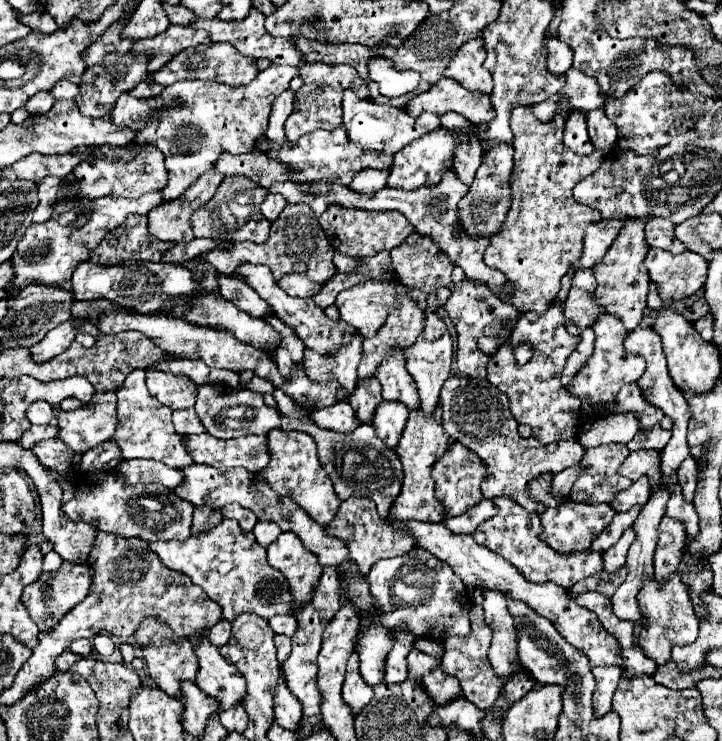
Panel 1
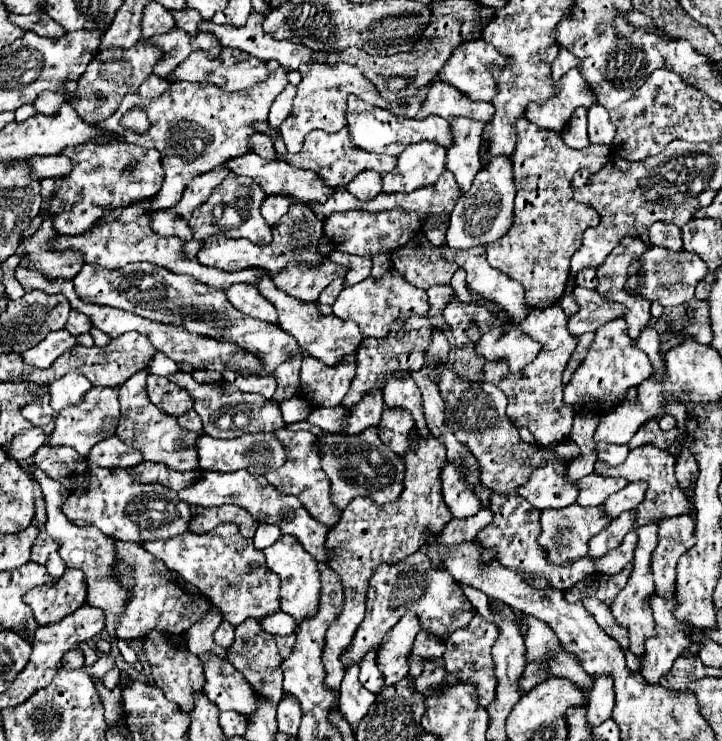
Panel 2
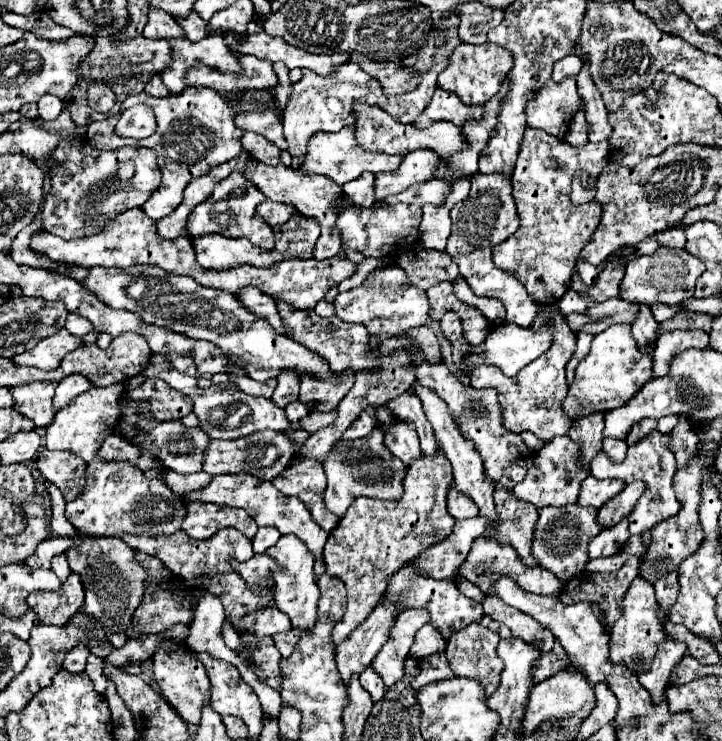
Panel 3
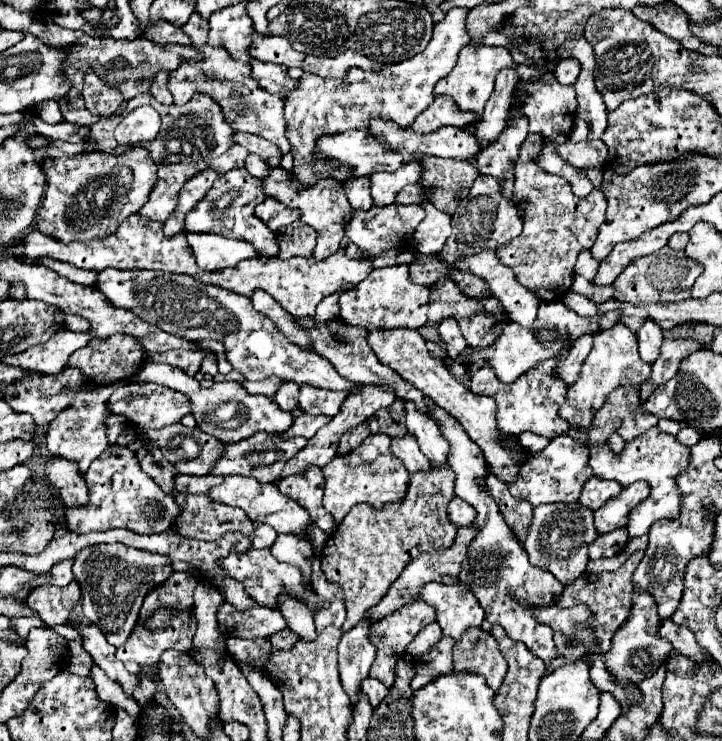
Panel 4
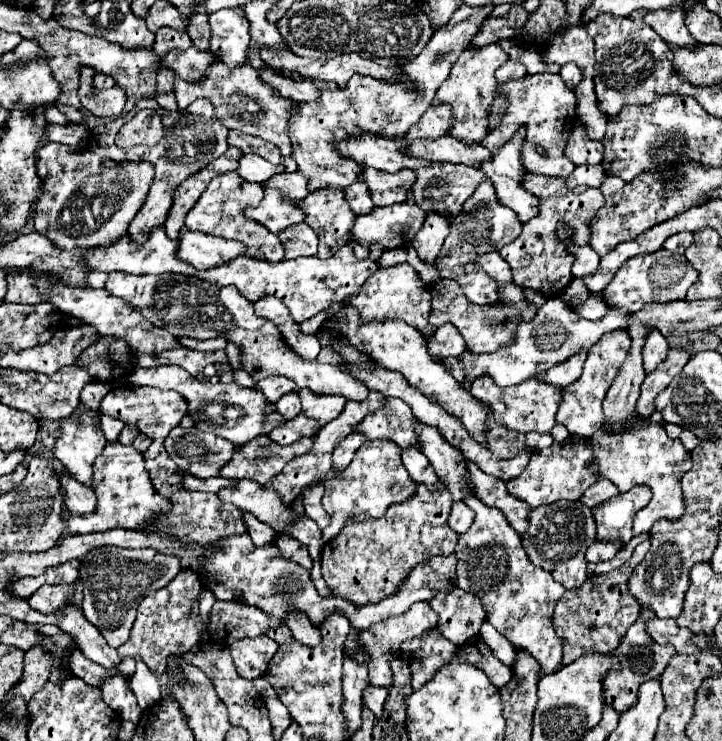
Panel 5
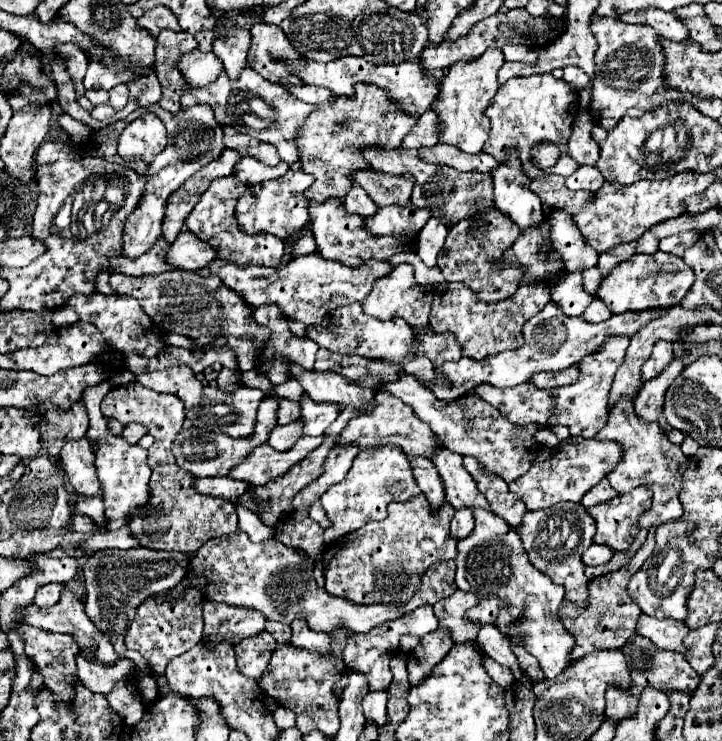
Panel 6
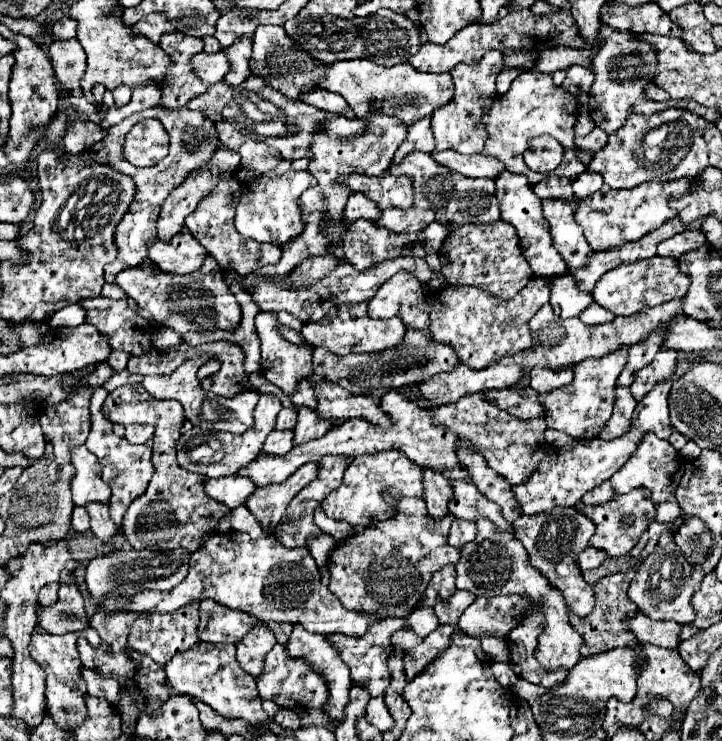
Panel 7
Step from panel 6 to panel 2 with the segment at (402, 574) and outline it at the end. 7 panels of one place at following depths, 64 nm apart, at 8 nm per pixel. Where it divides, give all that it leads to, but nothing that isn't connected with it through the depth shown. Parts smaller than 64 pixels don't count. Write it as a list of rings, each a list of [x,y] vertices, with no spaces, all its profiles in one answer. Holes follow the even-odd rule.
[[[414,428],[414,440],[404,456],[406,464],[406,476],[404,476],[404,490],[396,502],[390,502],[386,506],[376,506],[370,498],[354,498],[342,512],[340,520],[328,530],[328,548],[334,550],[334,558],[330,562],[330,568],[340,574],[340,580],[344,584],[346,596],[344,596],[344,610],[334,620],[334,624],[326,632],[326,646],[322,652],[322,664],[326,670],[326,686],[330,690],[338,690],[340,682],[344,678],[344,664],[342,656],[350,648],[352,638],[356,634],[356,628],[360,626],[364,618],[366,608],[366,590],[368,580],[378,564],[382,562],[398,562],[404,560],[408,554],[416,552],[424,544],[424,532],[442,532],[444,524],[452,518],[448,512],[448,506],[444,504],[440,496],[440,468],[446,462],[446,448],[444,442],[428,432],[428,436],[422,436],[418,428]]]

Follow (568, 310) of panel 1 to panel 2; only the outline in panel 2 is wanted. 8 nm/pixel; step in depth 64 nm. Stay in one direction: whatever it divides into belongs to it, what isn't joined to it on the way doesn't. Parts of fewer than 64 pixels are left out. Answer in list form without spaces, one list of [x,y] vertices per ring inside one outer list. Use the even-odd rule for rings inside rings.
[[[576,286],[572,290],[574,300],[578,302],[578,312],[568,318],[568,332],[580,336],[584,332],[594,332],[600,324],[620,318],[620,308],[616,304],[600,298],[594,290],[584,290]]]

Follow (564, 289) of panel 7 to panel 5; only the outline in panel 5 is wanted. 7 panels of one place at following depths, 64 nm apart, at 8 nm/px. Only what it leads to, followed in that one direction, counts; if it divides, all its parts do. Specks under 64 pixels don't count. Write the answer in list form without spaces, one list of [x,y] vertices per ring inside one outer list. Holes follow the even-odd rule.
[[[574,278],[572,284],[568,284],[568,290],[564,290],[564,300],[586,300],[588,298],[588,290],[582,282],[582,278]]]

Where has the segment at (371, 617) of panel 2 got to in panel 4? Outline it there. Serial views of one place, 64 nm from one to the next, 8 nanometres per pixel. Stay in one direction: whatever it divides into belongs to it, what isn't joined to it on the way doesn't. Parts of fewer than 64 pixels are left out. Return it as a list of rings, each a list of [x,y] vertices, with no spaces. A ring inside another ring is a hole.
[[[428,582],[416,600],[424,600],[436,610],[436,622],[440,624],[444,636],[454,640],[458,640],[470,626],[480,626],[484,620],[484,610],[480,608],[476,596],[462,584],[448,586]],[[362,620],[358,622],[350,632],[346,632],[338,644],[338,666],[340,666],[340,678],[344,684],[344,690],[348,692],[352,704],[358,700],[360,680],[368,676],[368,670],[376,656],[376,644],[370,640],[372,622]]]

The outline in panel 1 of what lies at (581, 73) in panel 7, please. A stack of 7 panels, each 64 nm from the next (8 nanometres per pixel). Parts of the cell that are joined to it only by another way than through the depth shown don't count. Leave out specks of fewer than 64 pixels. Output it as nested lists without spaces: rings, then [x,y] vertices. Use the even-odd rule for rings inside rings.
[[[546,38],[544,46],[548,50],[546,62],[548,62],[548,70],[562,74],[572,66],[572,48],[568,48],[568,44],[564,44],[562,40],[556,38]]]

